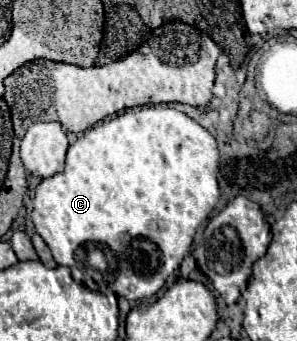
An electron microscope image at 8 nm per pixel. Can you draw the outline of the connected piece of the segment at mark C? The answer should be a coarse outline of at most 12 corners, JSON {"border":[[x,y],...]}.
{"border":[[129,108],[31,220],[55,262],[151,298],[221,196],[215,138]]}

